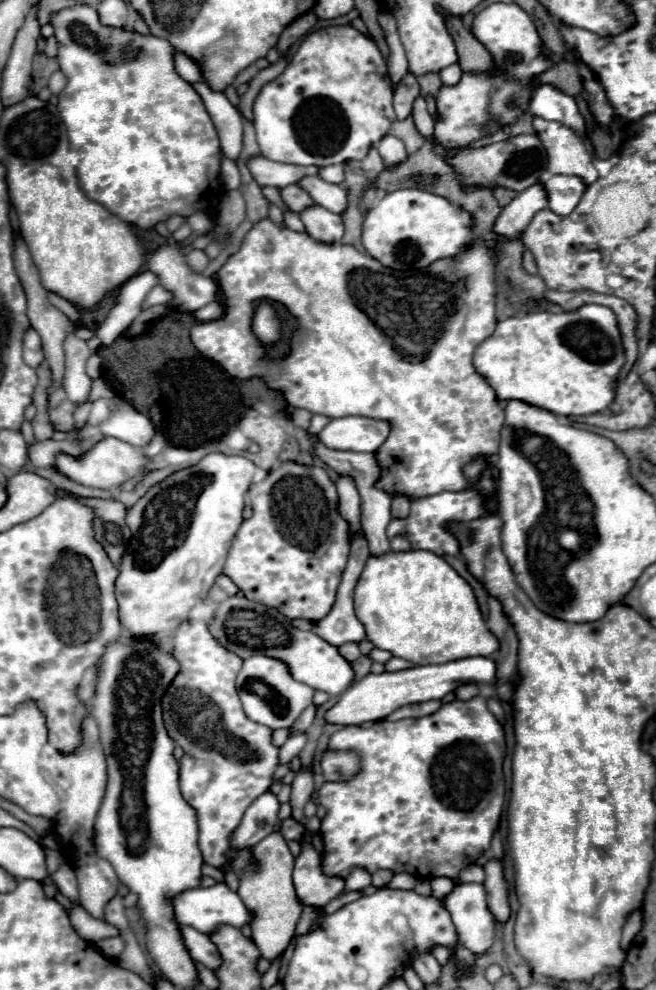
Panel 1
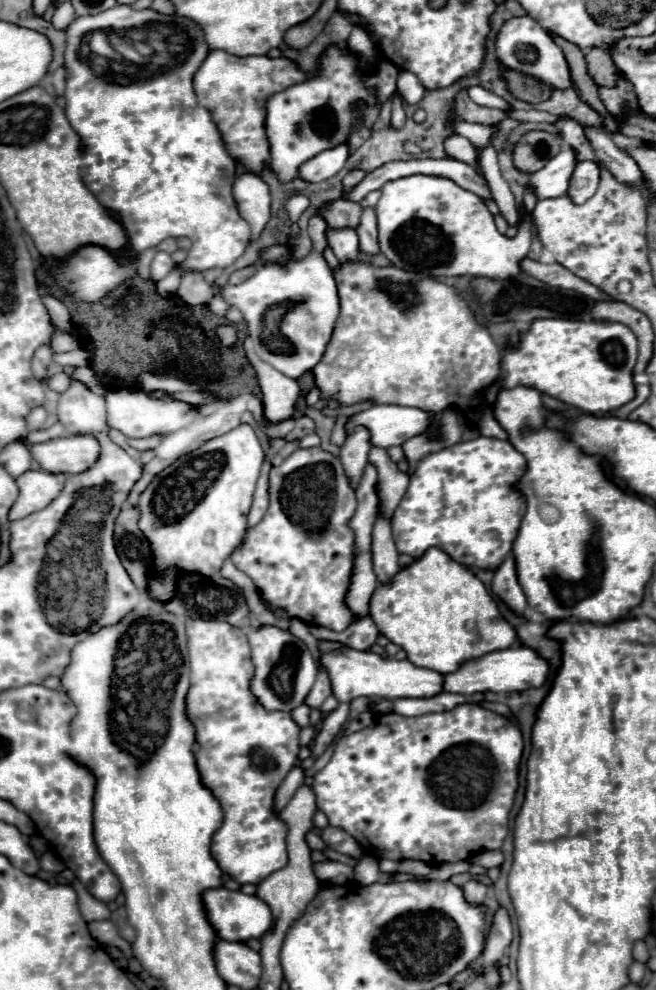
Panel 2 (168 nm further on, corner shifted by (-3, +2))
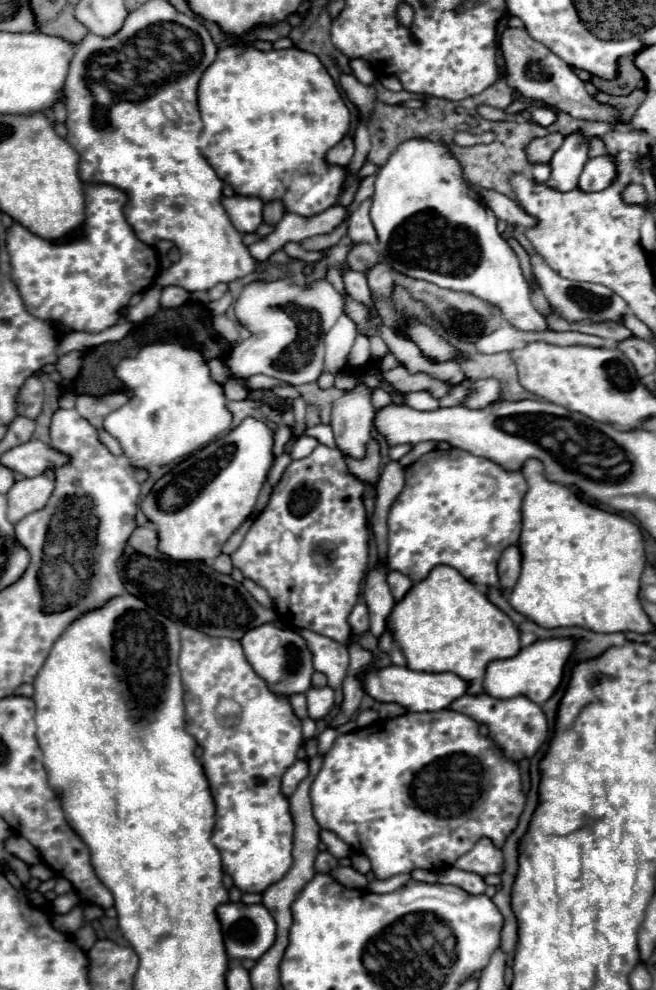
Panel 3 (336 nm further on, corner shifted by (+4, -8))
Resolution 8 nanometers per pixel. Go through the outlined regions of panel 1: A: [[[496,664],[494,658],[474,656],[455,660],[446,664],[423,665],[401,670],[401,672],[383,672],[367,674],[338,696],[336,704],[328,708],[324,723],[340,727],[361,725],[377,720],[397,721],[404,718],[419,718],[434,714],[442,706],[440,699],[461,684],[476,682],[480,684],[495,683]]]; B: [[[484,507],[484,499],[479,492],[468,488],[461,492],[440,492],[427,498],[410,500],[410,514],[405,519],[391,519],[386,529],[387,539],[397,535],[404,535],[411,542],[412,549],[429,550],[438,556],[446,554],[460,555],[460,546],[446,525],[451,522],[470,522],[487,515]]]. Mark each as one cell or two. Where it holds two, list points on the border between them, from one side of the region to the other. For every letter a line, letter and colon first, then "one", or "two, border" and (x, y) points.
A: two, border (439, 700), (428, 699), (418, 703), (408, 703), (395, 709), (386, 719)
B: one

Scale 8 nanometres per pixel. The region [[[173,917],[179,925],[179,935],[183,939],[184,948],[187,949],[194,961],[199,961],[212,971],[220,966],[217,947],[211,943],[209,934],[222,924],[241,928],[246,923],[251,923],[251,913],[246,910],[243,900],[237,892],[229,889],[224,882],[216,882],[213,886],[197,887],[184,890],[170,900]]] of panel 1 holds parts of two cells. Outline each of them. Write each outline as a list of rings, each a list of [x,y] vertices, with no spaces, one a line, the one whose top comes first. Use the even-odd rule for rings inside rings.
[[[216,882],[213,886],[197,887],[184,890],[170,900],[173,917],[177,925],[192,926],[198,932],[211,934],[215,928],[222,924],[241,928],[246,923],[251,923],[251,913],[246,910],[243,900],[237,892],[229,889],[224,882]]]
[[[179,925],[179,935],[183,939],[184,948],[194,961],[199,961],[212,971],[220,966],[217,947],[211,943],[208,934],[198,932],[192,926]]]

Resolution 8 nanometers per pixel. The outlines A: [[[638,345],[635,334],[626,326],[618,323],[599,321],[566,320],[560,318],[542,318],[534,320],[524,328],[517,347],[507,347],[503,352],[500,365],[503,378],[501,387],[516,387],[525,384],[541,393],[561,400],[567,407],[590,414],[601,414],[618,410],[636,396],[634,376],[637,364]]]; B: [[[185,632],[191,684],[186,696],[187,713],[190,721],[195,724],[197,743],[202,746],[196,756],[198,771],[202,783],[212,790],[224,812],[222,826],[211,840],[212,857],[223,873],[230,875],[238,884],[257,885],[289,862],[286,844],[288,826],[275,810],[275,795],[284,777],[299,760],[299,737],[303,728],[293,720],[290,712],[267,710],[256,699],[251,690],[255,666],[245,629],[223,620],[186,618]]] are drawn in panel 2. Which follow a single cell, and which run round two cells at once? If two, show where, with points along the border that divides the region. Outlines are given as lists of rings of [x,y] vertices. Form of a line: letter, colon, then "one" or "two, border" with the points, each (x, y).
A: one
B: one

